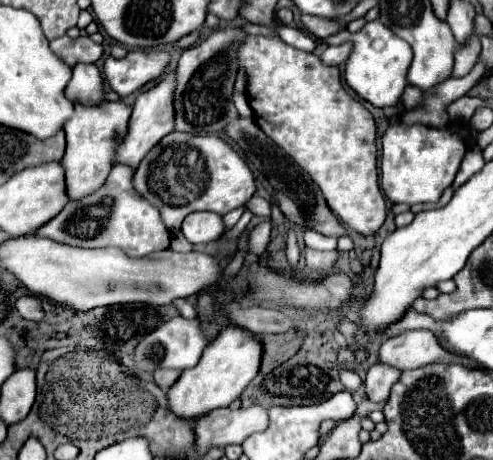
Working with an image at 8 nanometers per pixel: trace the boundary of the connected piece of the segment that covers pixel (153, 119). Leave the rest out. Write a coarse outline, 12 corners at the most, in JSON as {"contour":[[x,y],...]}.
{"contour":[[173,76],[139,94],[115,166],[137,168],[173,132]]}

